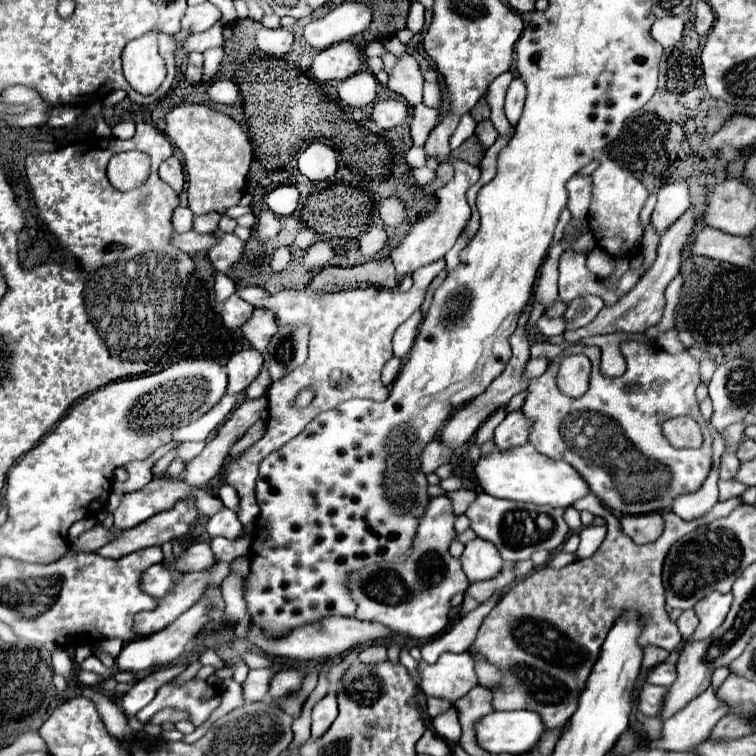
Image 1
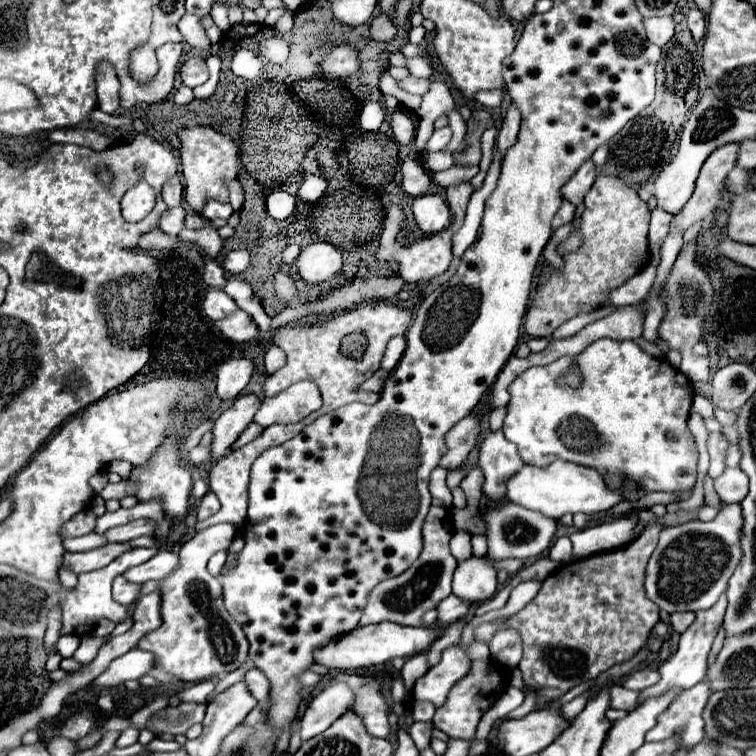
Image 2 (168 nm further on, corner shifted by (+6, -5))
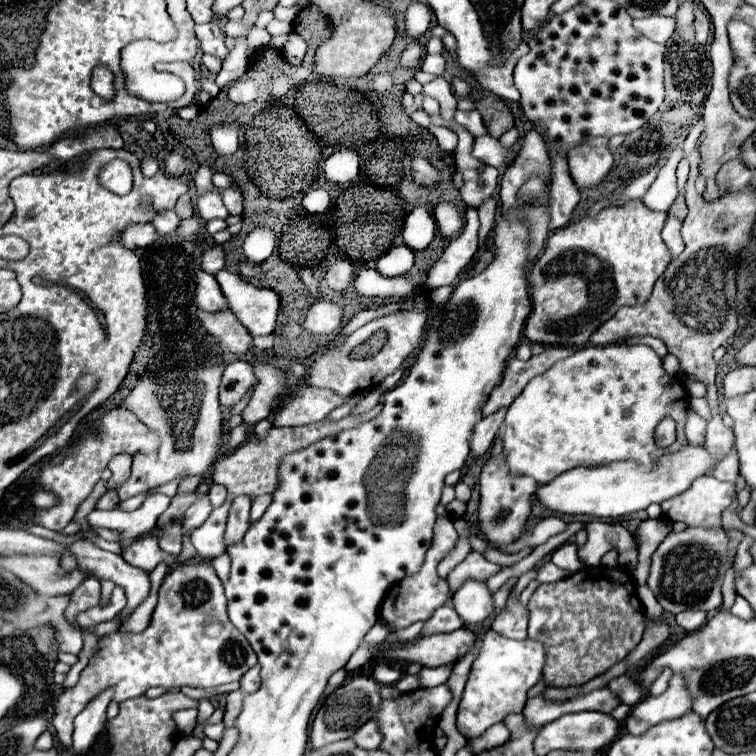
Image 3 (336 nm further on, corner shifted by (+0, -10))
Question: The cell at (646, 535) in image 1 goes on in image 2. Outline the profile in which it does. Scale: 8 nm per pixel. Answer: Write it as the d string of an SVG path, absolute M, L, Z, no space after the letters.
M631 515L631 517L621 517L609 523L591 525L581 531L575 531L571 535L575 557L585 559L585 557L627 545L633 539L635 523L637 523L637 517Z

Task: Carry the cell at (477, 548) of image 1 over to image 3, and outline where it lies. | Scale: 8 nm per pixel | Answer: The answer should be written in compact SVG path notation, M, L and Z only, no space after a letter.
M469 578L455 592L453 606L465 624L479 624L493 614L493 594L483 580Z

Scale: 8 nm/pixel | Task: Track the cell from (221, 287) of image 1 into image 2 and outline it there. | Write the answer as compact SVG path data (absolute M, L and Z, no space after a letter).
M207 259L207 261L205 261L203 281L205 281L207 285L211 285L211 287L223 289L223 283L225 283L225 269L223 269L215 259Z

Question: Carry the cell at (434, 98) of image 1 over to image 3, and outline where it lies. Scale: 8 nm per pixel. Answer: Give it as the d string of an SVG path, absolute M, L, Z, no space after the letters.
M475 136L473 140L473 148L471 148L471 156L489 164L489 166L495 166L499 168L507 156L509 148L501 146L501 142L497 138L491 138L491 136Z

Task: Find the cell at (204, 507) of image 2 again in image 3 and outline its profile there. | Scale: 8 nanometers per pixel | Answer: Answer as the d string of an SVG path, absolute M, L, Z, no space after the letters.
M213 484L211 490L209 490L209 500L213 504L213 508L219 508L223 502L225 502L225 496L227 496L227 490L219 484Z

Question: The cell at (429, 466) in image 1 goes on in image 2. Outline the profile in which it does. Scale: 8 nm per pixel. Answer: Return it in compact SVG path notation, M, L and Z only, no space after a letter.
M477 413L461 419L449 433L447 433L447 447L449 451L441 459L441 467L457 469L465 463L471 449L477 445L479 439L479 421Z

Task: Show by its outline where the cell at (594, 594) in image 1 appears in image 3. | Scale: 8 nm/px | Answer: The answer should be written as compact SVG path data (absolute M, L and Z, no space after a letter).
M585 566L565 580L541 584L529 600L529 638L545 646L543 682L547 686L579 686L621 662L643 638L647 620L633 578L619 566Z

